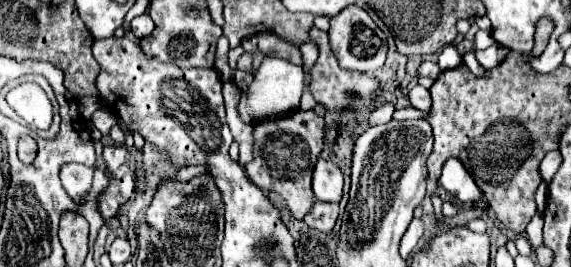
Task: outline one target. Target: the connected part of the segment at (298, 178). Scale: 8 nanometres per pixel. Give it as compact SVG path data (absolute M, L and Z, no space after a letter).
M301 108L287 116L277 116L253 124L255 156L251 164L245 164L243 168L255 186L283 196L291 214L299 220L313 206L311 174L319 158L319 152L323 150L323 126L325 120L321 116L317 116L313 110L301 110Z

